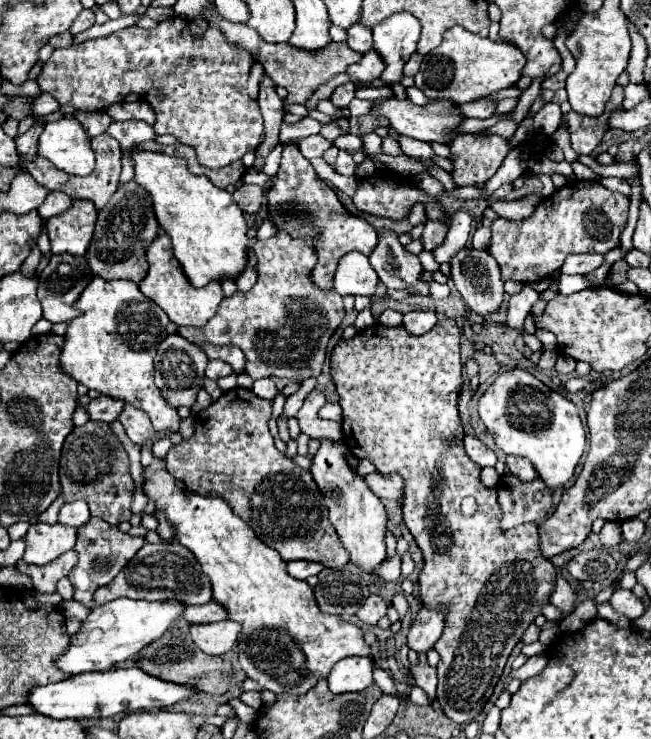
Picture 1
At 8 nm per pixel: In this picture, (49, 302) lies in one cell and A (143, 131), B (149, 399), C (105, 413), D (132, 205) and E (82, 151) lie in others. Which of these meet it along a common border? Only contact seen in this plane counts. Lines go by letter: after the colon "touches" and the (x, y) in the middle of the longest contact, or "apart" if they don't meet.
A: apart
B: touches (77, 299)
C: apart
D: touches (89, 265)
E: apart

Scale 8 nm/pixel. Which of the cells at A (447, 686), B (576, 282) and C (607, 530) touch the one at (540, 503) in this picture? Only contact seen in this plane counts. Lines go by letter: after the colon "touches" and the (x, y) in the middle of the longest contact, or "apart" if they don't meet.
A: touches (502, 515)
B: apart
C: apart

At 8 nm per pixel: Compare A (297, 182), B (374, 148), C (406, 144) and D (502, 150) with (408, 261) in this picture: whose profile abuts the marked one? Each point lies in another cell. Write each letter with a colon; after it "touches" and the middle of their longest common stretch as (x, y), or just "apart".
A: touches (375, 246)
B: apart
C: apart
D: apart

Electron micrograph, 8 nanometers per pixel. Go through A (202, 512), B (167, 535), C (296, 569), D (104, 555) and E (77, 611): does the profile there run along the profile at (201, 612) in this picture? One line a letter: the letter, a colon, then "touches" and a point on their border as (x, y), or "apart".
A: touches (222, 606)
B: apart
C: apart
D: apart
E: apart

